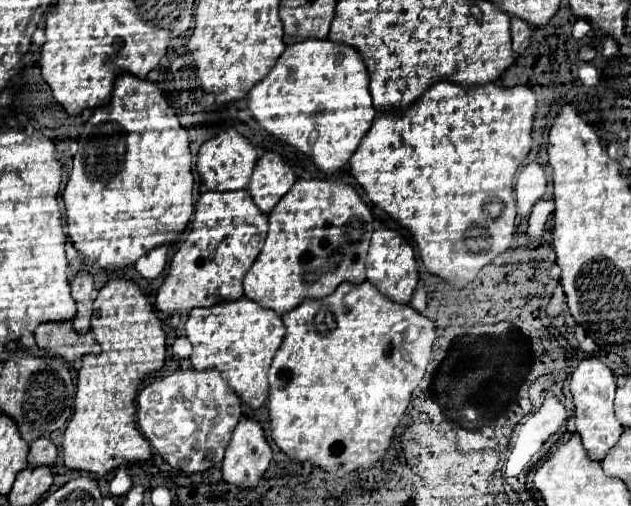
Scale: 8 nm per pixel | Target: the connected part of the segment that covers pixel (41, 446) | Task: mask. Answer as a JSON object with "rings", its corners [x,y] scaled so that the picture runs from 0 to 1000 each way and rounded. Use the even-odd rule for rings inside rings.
{"rings":[[[62,866],[62,870],[49,874],[49,893],[46,893],[43,909],[49,921],[65,921],[65,917],[84,921],[87,901],[90,901],[90,885],[81,874],[81,866]]]}

